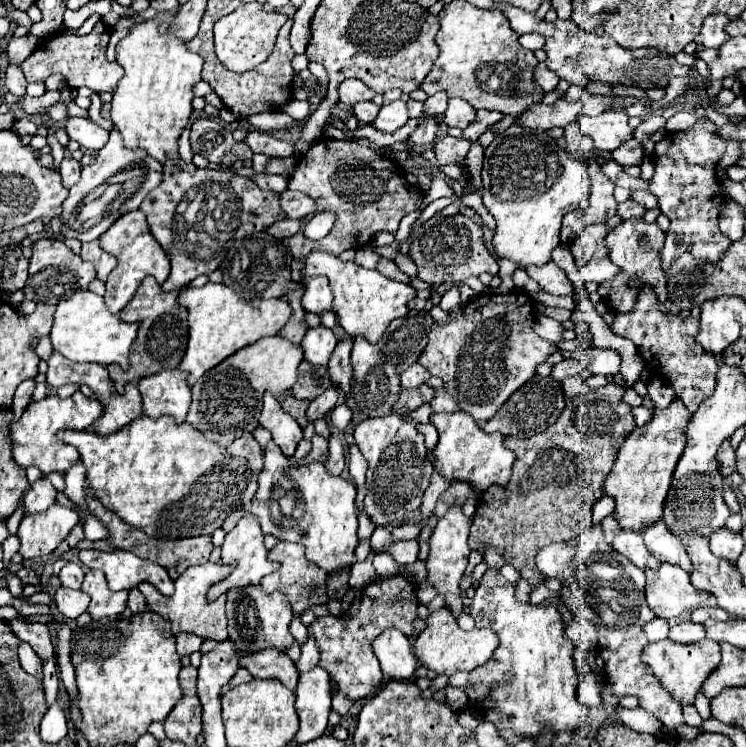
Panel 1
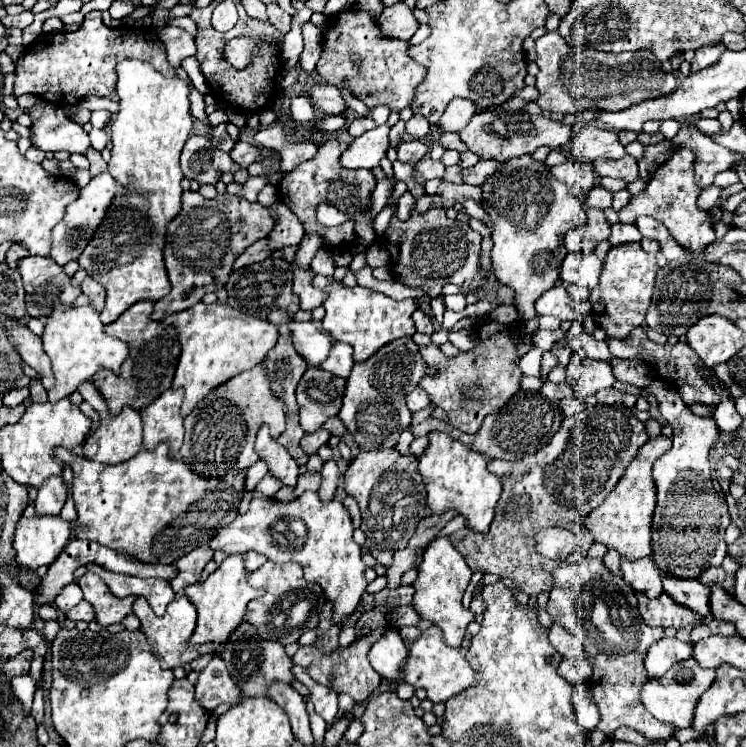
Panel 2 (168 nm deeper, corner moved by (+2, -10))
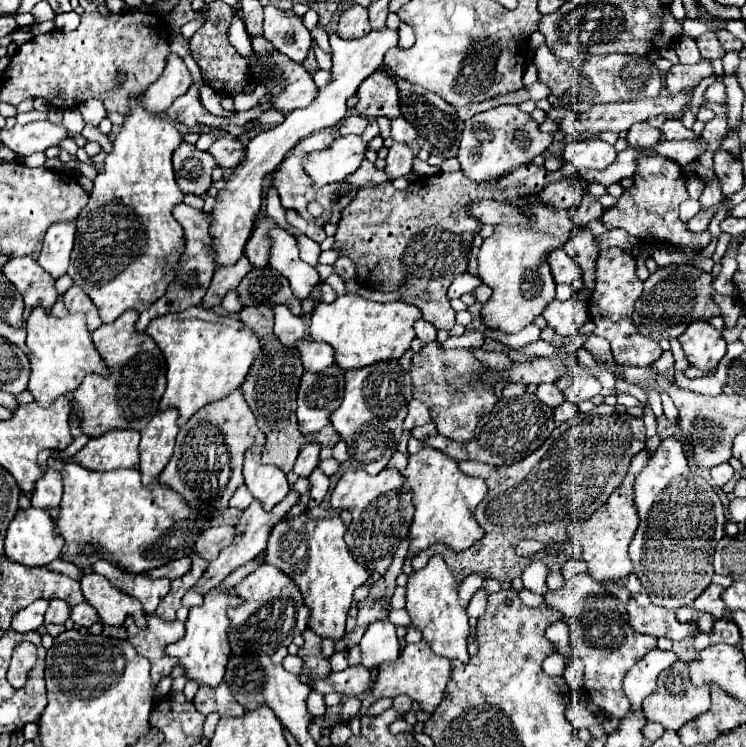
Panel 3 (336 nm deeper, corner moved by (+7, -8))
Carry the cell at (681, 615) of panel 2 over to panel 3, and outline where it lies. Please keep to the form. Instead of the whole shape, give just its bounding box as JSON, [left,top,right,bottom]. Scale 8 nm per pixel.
[627,600,697,642]

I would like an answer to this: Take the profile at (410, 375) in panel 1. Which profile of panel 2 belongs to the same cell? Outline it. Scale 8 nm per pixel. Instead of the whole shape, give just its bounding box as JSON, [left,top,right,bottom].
[406,386,430,412]

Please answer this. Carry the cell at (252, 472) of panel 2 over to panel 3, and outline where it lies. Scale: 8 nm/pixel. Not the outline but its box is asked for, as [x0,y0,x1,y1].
[231,486,253,512]

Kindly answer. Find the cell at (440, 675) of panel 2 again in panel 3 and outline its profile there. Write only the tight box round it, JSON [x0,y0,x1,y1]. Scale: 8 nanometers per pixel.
[371,640,451,712]

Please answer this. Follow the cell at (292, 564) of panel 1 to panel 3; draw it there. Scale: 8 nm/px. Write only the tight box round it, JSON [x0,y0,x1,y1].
[227,564,309,656]

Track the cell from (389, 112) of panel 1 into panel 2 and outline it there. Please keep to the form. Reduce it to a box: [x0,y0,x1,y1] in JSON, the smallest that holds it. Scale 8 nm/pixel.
[340,126,390,170]

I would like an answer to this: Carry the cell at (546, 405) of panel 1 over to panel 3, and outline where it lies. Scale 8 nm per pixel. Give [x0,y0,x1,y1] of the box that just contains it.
[427,394,555,466]

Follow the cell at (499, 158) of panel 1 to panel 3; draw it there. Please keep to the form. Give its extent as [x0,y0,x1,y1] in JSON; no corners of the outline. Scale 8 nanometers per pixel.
[479,196,575,334]

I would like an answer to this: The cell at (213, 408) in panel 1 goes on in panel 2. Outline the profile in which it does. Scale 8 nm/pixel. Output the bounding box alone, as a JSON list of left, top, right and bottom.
[178,362,286,478]

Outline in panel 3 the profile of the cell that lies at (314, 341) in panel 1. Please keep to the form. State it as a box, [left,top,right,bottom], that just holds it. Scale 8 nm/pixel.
[269,304,307,348]

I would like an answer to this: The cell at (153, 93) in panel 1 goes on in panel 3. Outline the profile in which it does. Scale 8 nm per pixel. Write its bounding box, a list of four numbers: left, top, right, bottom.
[67,98,185,322]

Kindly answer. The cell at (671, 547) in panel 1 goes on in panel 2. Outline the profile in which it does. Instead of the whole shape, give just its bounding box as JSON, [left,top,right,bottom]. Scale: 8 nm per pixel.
[662,574,710,616]

